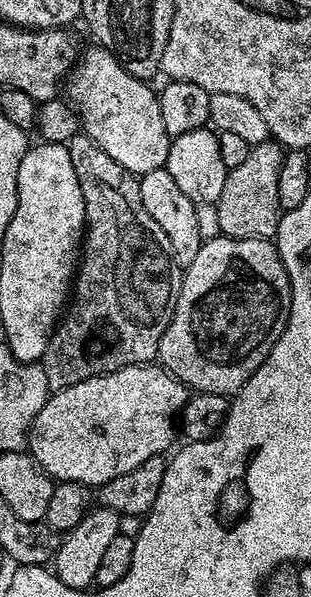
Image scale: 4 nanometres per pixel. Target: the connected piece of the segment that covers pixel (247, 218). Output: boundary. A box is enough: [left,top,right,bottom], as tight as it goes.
[214,141,284,240]

